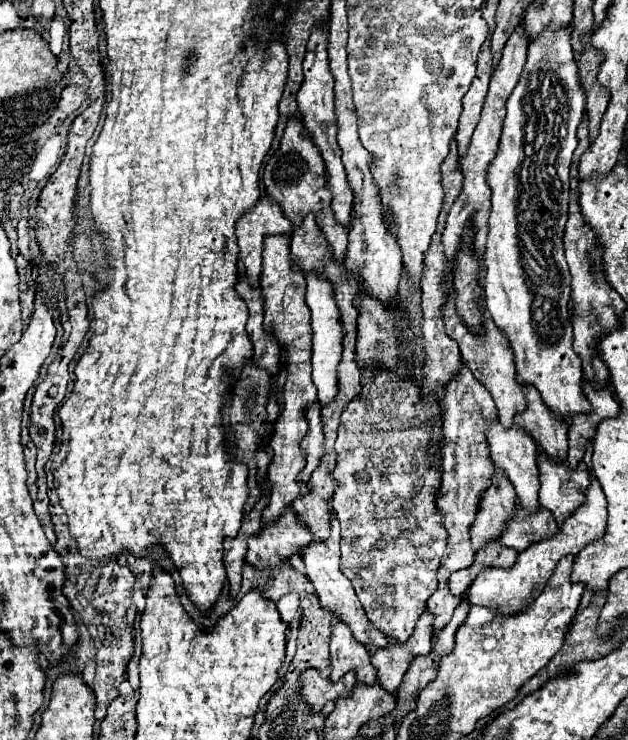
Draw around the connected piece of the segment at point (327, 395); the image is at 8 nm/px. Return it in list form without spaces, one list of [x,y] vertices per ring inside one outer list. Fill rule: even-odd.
[[[308,275],[306,279],[306,303],[312,311],[312,381],[318,389],[318,401],[330,403],[338,391],[336,387],[336,367],[342,353],[342,325],[340,313],[332,295],[332,287],[326,279]]]

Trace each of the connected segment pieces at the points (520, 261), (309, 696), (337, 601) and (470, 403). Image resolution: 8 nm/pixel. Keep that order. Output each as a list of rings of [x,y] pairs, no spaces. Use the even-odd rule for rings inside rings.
[[[560,29],[556,33],[544,33],[544,37],[540,37],[540,41],[534,41],[528,45],[528,61],[524,67],[524,73],[516,85],[516,89],[512,91],[512,95],[508,97],[506,103],[506,119],[504,119],[504,129],[502,129],[502,139],[500,139],[500,147],[496,153],[496,159],[492,161],[492,165],[488,167],[488,185],[492,189],[492,213],[490,213],[490,233],[488,233],[488,243],[486,243],[486,251],[484,251],[484,265],[486,265],[486,307],[488,313],[492,315],[494,323],[506,333],[506,337],[512,341],[512,351],[514,351],[514,363],[516,363],[516,373],[518,373],[518,381],[530,383],[534,385],[544,403],[560,417],[570,419],[576,413],[588,413],[590,411],[590,403],[584,399],[582,393],[582,361],[580,357],[574,353],[572,349],[572,323],[568,317],[568,301],[570,301],[570,271],[568,271],[568,263],[564,259],[564,247],[562,247],[562,233],[564,233],[564,225],[566,225],[566,215],[568,215],[568,191],[570,191],[570,163],[572,163],[572,153],[578,145],[578,137],[576,137],[576,129],[582,121],[584,115],[584,93],[576,81],[576,63],[572,63],[572,45],[568,41],[568,29]]]
[[[306,669],[306,673],[300,675],[302,681],[302,693],[304,699],[308,701],[308,705],[312,705],[312,713],[320,711],[322,705],[326,701],[336,701],[338,697],[344,697],[352,691],[352,687],[356,685],[356,673],[348,673],[344,675],[340,681],[332,681],[328,677],[324,677],[318,669]]]
[[[328,499],[328,513],[330,513],[330,537],[326,541],[310,541],[308,545],[302,547],[302,561],[306,565],[306,575],[308,575],[310,583],[314,585],[316,595],[322,601],[322,605],[328,611],[334,611],[344,623],[348,623],[352,633],[354,633],[354,637],[358,641],[366,643],[368,647],[386,645],[386,641],[384,641],[386,635],[380,629],[376,629],[376,625],[366,617],[366,611],[362,609],[350,579],[344,577],[344,573],[338,567],[338,561],[340,561],[340,547],[338,547],[338,541],[340,541],[340,521],[338,521],[336,511],[332,507],[332,499]]]
[[[462,363],[458,373],[444,385],[442,409],[444,409],[444,427],[442,427],[444,431],[444,447],[442,447],[444,473],[442,473],[438,505],[440,509],[448,513],[446,523],[444,523],[448,525],[448,553],[444,553],[440,569],[438,569],[438,591],[428,599],[428,609],[436,613],[434,631],[440,629],[440,625],[448,623],[448,617],[452,617],[452,609],[456,607],[456,601],[460,601],[460,597],[448,591],[450,573],[472,565],[474,551],[470,545],[468,529],[472,523],[472,513],[476,513],[476,497],[480,497],[480,489],[488,485],[488,477],[492,477],[490,451],[488,451],[488,441],[484,437],[484,421],[488,421],[488,417],[498,417],[492,395],[472,375],[466,363]]]

